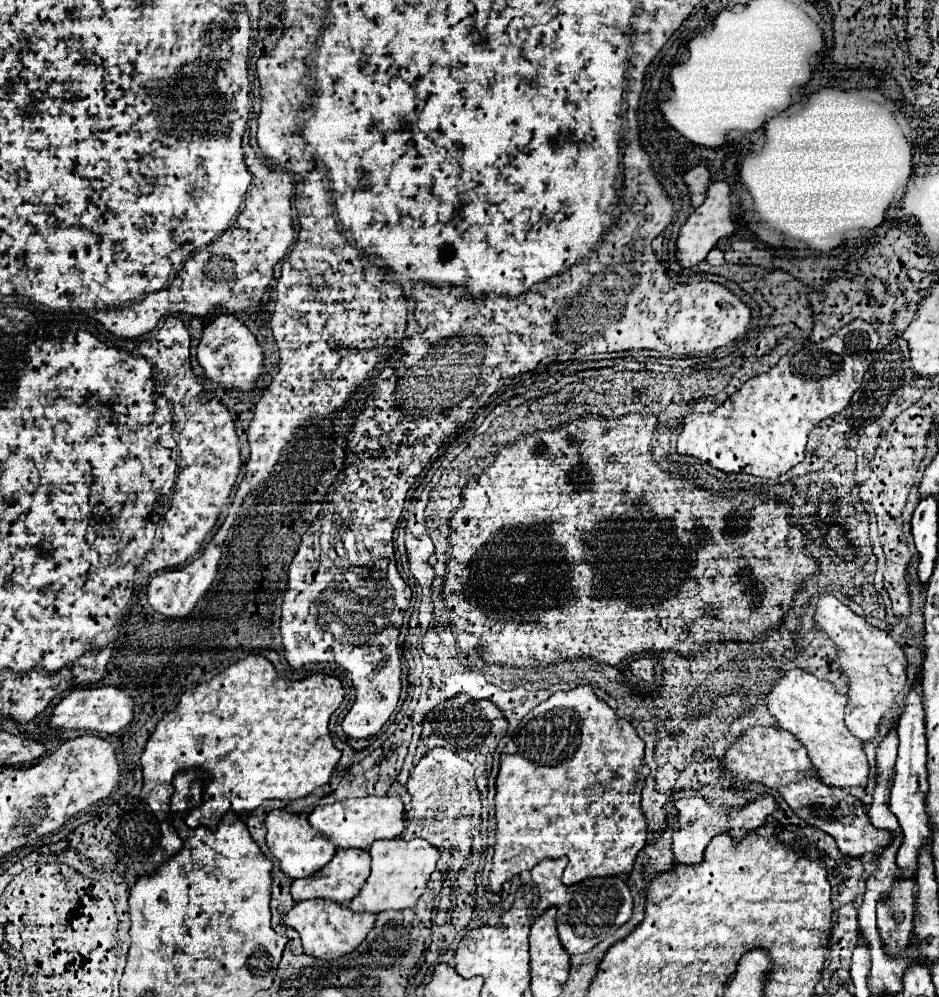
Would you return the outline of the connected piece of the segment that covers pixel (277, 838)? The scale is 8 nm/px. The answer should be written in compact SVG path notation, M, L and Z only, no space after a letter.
M275 809L267 815L267 847L277 857L281 871L291 879L309 877L317 869L323 869L333 859L333 855L337 851L331 841L327 841L323 835L319 835L307 823L307 819L303 819L295 813L281 811L281 809Z

